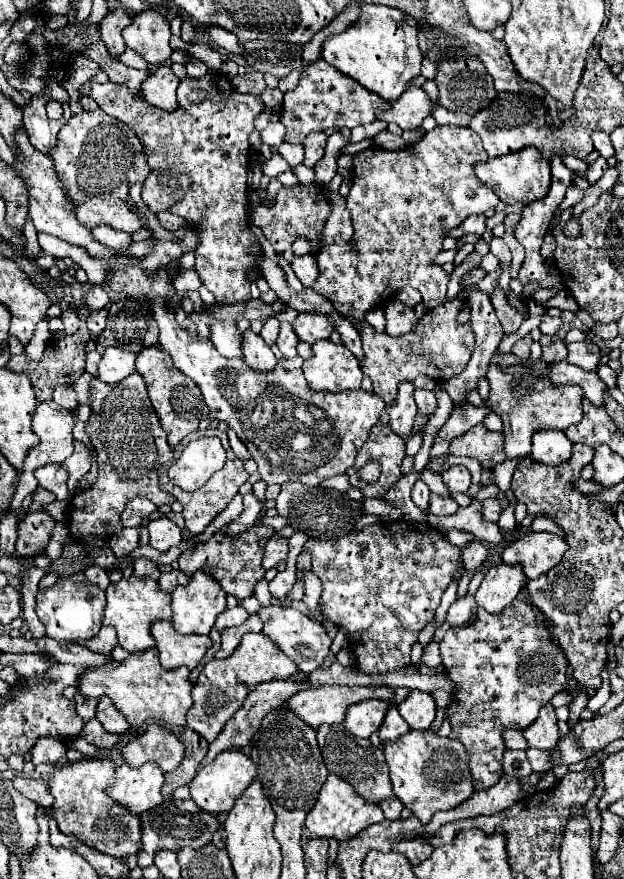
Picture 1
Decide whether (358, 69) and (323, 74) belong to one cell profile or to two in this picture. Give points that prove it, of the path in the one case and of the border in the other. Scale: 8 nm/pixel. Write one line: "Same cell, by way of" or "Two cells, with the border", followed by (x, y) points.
Two cells, with the border (321, 58), (341, 73), (358, 81), (369, 91), (378, 93), (379, 97), (392, 102)

